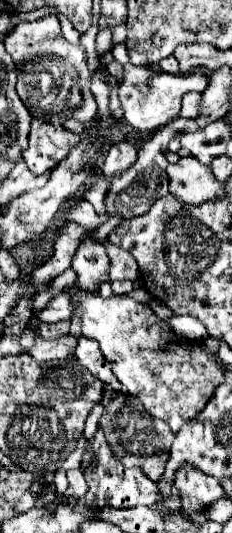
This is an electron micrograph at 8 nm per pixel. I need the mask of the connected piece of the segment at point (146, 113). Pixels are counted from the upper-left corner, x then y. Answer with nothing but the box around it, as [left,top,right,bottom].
[119,61,209,131]

